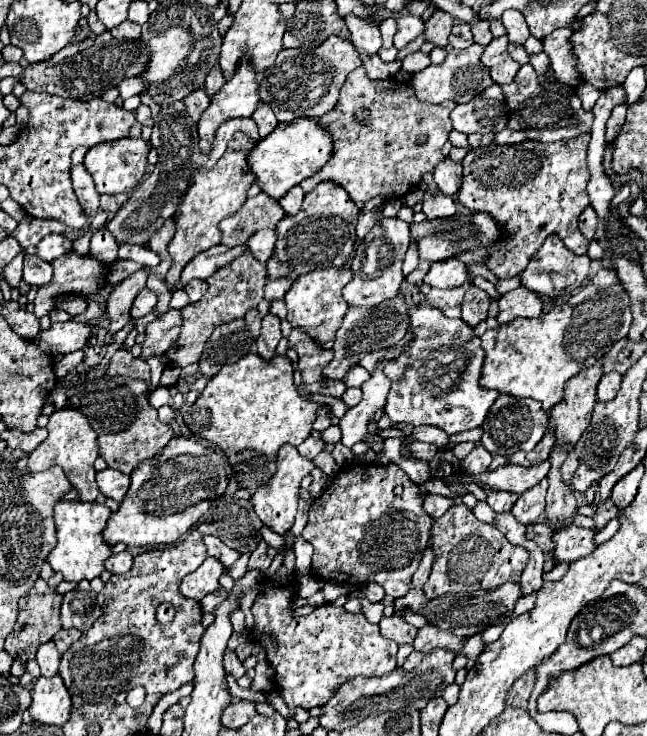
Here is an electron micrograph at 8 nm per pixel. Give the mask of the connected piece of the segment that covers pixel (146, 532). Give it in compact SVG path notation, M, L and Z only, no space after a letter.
M175 436L157 456L143 460L133 470L131 486L119 504L119 510L107 520L103 540L109 546L123 542L127 548L173 544L199 522L225 488L227 472L223 468L223 456L213 448L203 446L203 442Z

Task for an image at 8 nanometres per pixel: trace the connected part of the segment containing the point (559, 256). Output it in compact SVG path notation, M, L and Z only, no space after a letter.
M549 236L545 238L543 246L537 250L537 256L533 256L527 264L527 270L523 270L519 274L521 284L537 294L545 294L545 296L565 296L571 294L573 290L577 290L583 280L587 278L587 270L589 270L589 256L577 256L573 252L569 252L565 248L565 244L561 242L559 236Z

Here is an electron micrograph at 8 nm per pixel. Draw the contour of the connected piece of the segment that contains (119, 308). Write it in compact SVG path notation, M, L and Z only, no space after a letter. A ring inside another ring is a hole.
M141 268L137 270L135 274L131 274L129 278L121 280L119 284L115 284L109 300L107 300L107 318L109 318L109 336L105 340L105 344L113 342L113 334L117 330L121 330L129 320L129 310L131 310L131 304L137 296L137 292L145 286L147 282L147 276L149 276L151 268Z

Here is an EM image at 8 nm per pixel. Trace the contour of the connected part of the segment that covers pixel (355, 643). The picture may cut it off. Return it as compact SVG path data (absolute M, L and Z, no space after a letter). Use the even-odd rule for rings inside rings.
M279 568L273 580L265 582L265 594L257 596L251 608L255 616L251 638L265 646L267 660L277 674L277 688L281 690L291 716L297 706L307 710L325 704L331 692L337 690L337 684L343 684L345 680L355 676L385 676L397 666L397 644L385 640L379 634L377 624L369 624L363 614L349 614L343 608L325 604L321 610L293 618L293 610L289 610L289 602L295 598L295 594L291 594L293 586L295 578L289 578L285 568Z

